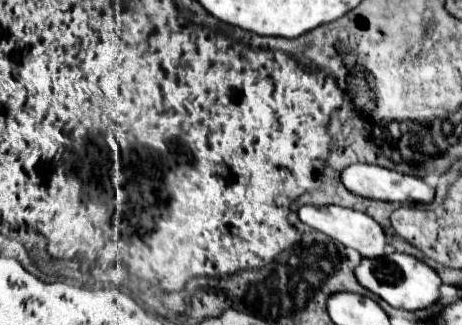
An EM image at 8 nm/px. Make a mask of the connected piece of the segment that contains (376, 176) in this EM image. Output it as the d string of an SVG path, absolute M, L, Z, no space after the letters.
M354 164L342 170L342 184L356 196L382 202L428 204L434 200L434 188L424 180L376 164Z

